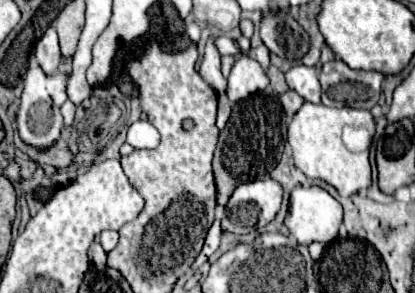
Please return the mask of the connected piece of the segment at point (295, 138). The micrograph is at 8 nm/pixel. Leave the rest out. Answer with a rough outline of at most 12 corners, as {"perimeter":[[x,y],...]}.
{"perimeter":[[304,103],[294,165],[352,197],[372,185],[370,111]]}

